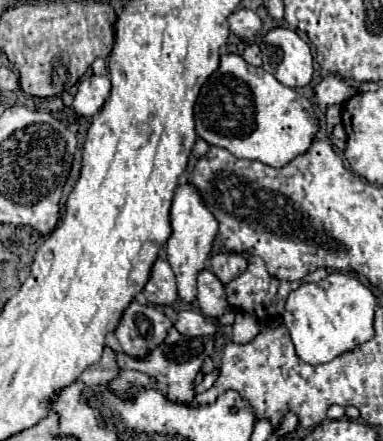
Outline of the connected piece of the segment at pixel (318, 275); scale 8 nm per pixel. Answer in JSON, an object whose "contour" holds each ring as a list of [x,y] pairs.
{"contour":[[[324,268],[316,270],[316,272],[310,272],[310,274],[306,274],[302,280],[292,282],[292,290],[296,290],[298,286],[302,286],[302,284],[306,284],[306,282],[318,282],[318,280],[322,280],[322,278],[326,278],[326,276],[328,276],[328,272],[326,272]]]}

